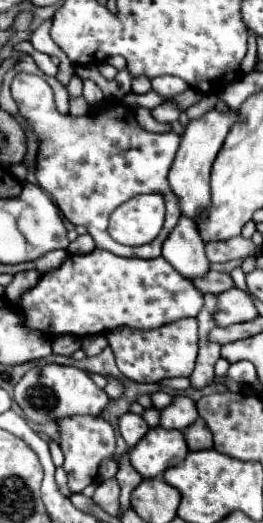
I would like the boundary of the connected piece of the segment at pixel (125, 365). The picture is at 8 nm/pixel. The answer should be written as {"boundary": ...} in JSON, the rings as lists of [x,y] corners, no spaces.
{"boundary":[[[181,318],[155,330],[117,328],[107,335],[120,372],[135,382],[161,382],[165,378],[189,376],[197,352],[197,320]]]}

